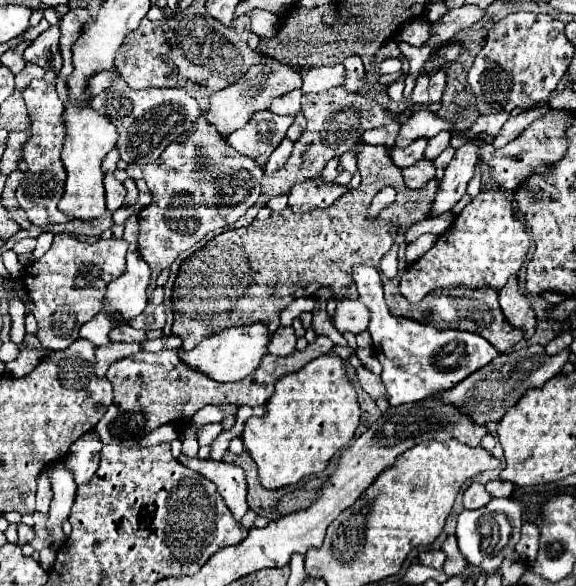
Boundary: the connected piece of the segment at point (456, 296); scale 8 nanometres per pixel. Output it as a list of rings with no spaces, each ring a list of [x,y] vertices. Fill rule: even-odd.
[[[398,238],[398,276],[394,280],[384,278],[384,296],[386,296],[386,304],[390,308],[392,316],[406,316],[412,320],[420,320],[424,324],[432,324],[440,330],[448,330],[448,328],[460,328],[466,332],[476,332],[482,338],[486,338],[498,352],[506,352],[510,346],[514,346],[516,342],[520,342],[524,338],[524,330],[514,328],[508,320],[504,322],[504,314],[500,310],[498,304],[498,292],[492,288],[476,288],[476,290],[450,290],[450,296],[444,296],[440,292],[436,292],[436,296],[426,296],[420,304],[410,304],[398,288],[400,282],[400,274],[406,270],[406,260],[404,260],[404,238]]]

